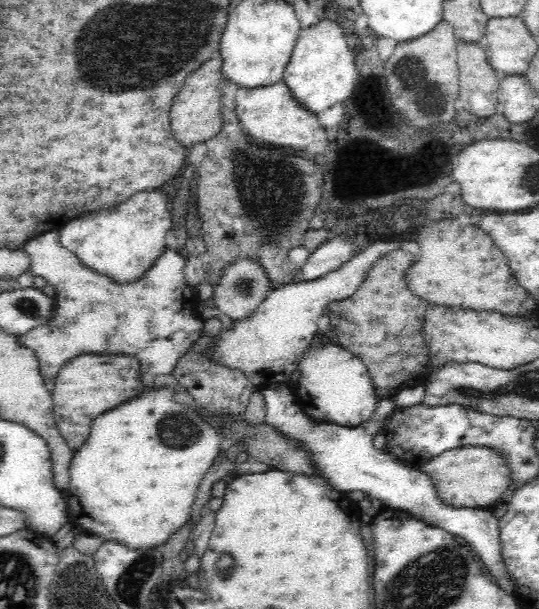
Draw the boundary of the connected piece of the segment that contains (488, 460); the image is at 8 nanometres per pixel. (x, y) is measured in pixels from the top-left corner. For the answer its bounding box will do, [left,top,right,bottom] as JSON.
[420,446,510,509]

